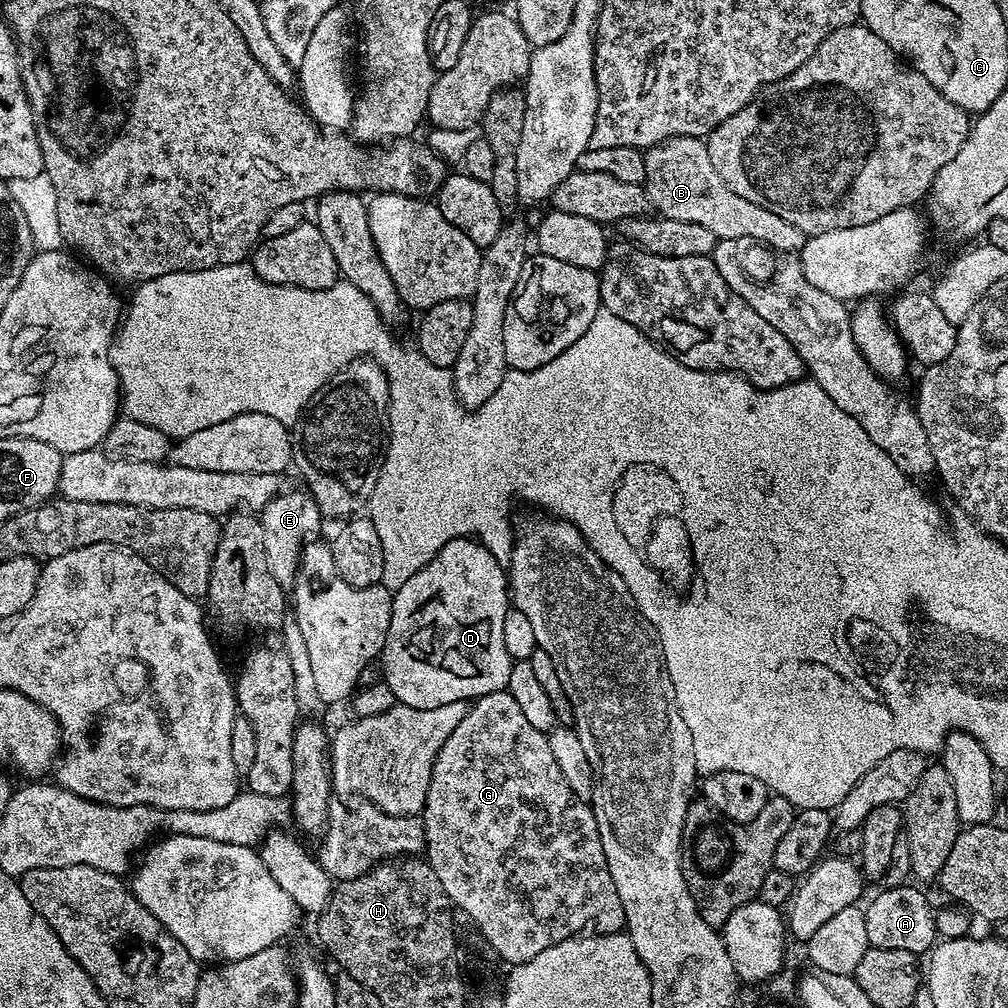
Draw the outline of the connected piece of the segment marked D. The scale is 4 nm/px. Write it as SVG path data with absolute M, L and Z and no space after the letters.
M471 538L446 542L422 570L401 588L395 589L390 614L390 630L382 653L382 680L388 683L395 699L411 708L446 706L446 702L475 701L478 696L507 689L514 661L502 642L502 622L510 607L505 567L484 544Z

